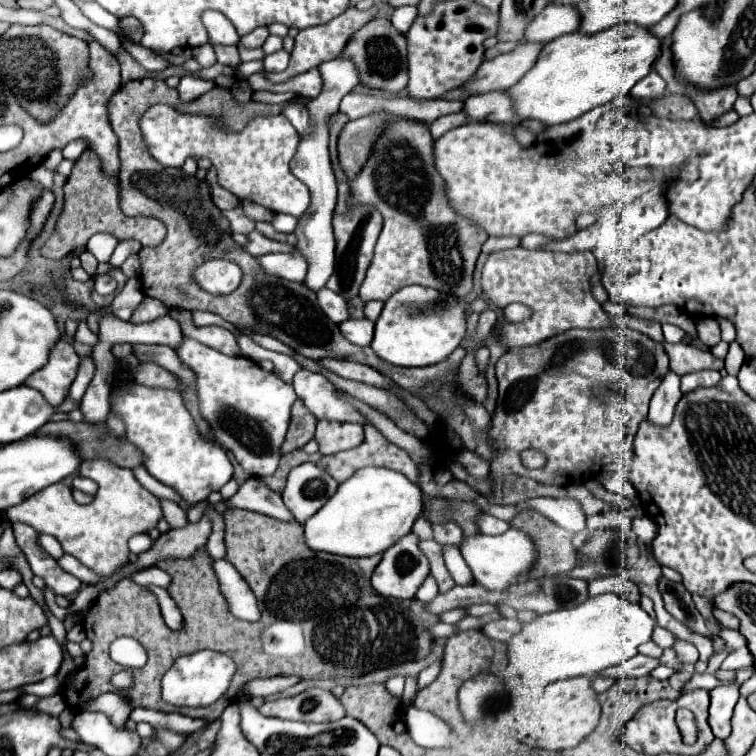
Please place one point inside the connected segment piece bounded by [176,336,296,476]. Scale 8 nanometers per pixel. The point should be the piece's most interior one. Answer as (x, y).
(248, 409)

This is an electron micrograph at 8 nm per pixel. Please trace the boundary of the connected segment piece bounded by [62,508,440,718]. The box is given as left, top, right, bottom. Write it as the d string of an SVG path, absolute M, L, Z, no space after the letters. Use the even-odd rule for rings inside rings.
M226 508L224 522L226 522L226 560L248 582L250 590L254 592L254 596L258 600L258 608L262 612L262 618L258 622L244 622L244 620L238 620L236 616L232 616L232 612L228 610L228 602L226 602L224 594L220 592L220 584L218 584L218 578L216 578L214 568L212 568L214 560L204 548L200 548L188 560L162 560L162 562L158 562L158 568L166 570L172 576L170 596L176 598L176 604L184 616L184 630L174 632L164 624L160 608L158 608L158 600L150 590L146 590L144 586L138 586L134 580L120 580L114 590L98 596L96 604L92 604L92 608L88 610L88 614L82 620L84 632L86 632L88 640L92 642L92 650L86 654L86 664L82 666L82 670L78 670L74 674L74 680L70 680L62 690L68 706L70 706L72 694L76 694L78 706L84 708L88 702L96 700L100 694L114 692L110 678L112 678L112 674L120 672L122 666L112 662L112 658L108 656L108 646L120 636L136 638L148 652L146 666L132 670L134 688L128 690L124 698L130 700L130 704L134 708L154 708L160 712L178 712L181 710L180 714L192 716L192 718L196 718L196 716L220 716L224 712L224 708L238 698L242 686L254 678L298 676L300 680L328 680L328 678L360 676L360 674L368 674L372 670L380 670L386 666L394 666L394 664L402 664L402 662L410 662L410 660L422 660L430 654L432 642L434 642L434 638L430 636L430 628L436 622L440 622L440 616L428 612L424 608L424 602L420 602L416 598L406 600L406 602L398 602L398 608L392 606L392 610L396 610L394 616L360 616L360 612L364 608L380 608L380 606L386 608L388 600L382 598L380 594L378 596L374 594L374 590L370 586L370 574L312 574L314 552L304 544L304 530L298 522L280 522L272 516L264 516L264 514L240 510L240 508ZM290 624L300 626L298 630L302 634L300 634L296 650L284 652L286 646L290 644L290 638L292 638ZM202 648L226 652L236 662L238 670L236 670L226 694L220 700L216 700L212 706L206 706L206 708L180 709L172 704L164 704L164 700L160 698L160 680L162 680L164 672L180 656L198 652Z

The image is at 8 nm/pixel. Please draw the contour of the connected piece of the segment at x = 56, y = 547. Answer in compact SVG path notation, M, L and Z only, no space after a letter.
M40 534L38 536L38 544L52 556L52 558L60 558L64 552L62 552L62 548L60 548L60 542L54 538L54 536L48 536L48 534Z

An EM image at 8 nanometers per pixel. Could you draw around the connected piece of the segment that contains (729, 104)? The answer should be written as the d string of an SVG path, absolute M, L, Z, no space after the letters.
M726 86L720 90L704 90L698 92L692 88L692 92L688 92L698 108L698 120L702 124L710 124L714 120L718 120L722 114L730 112L734 108L734 102L738 98L736 94L736 86Z

